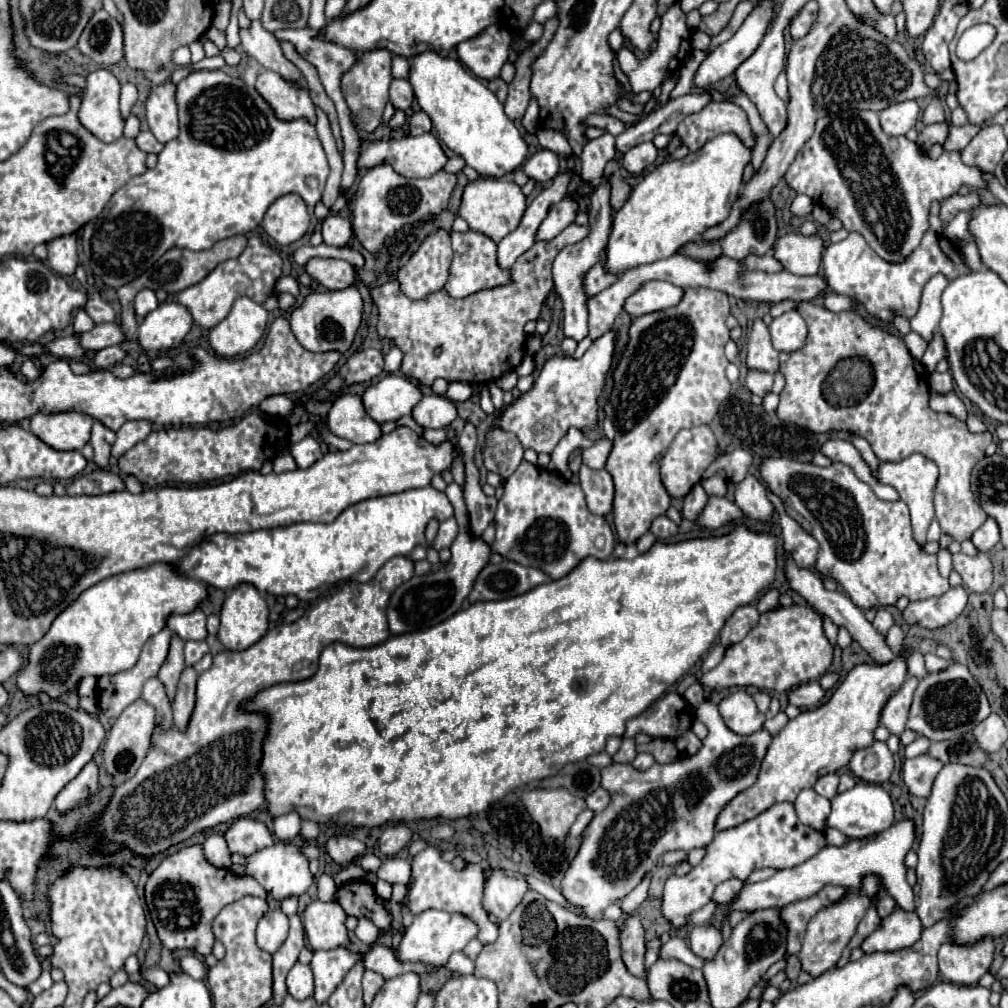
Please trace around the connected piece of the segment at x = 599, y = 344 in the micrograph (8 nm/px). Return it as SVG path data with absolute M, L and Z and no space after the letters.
M608 331L606 335L596 339L580 359L564 355L550 357L536 377L534 387L520 399L516 399L514 405L504 409L504 413L500 415L500 427L504 427L504 431L512 431L520 439L524 449L532 447L536 453L552 453L568 427L594 429L598 415L596 399L604 387L604 379L612 363L614 335L614 331Z

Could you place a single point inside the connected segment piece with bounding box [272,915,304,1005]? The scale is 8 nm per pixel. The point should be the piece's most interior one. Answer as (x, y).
(287, 955)

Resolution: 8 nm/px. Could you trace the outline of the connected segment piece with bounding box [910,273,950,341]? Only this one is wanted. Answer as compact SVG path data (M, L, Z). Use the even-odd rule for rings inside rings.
M942 273L934 275L924 291L922 291L922 305L918 309L918 313L910 319L910 327L912 331L916 331L918 335L924 337L924 341L932 339L932 331L938 327L940 317L942 317L942 305L940 305L940 295L946 289L946 285L950 283L950 279Z

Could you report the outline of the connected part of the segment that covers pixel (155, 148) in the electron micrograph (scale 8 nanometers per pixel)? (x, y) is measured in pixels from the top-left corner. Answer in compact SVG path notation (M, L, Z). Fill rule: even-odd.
M142 131L142 133L138 133L138 137L136 137L136 145L138 145L144 153L156 153L156 155L164 149L164 145L158 143L156 137L154 137L150 131Z

